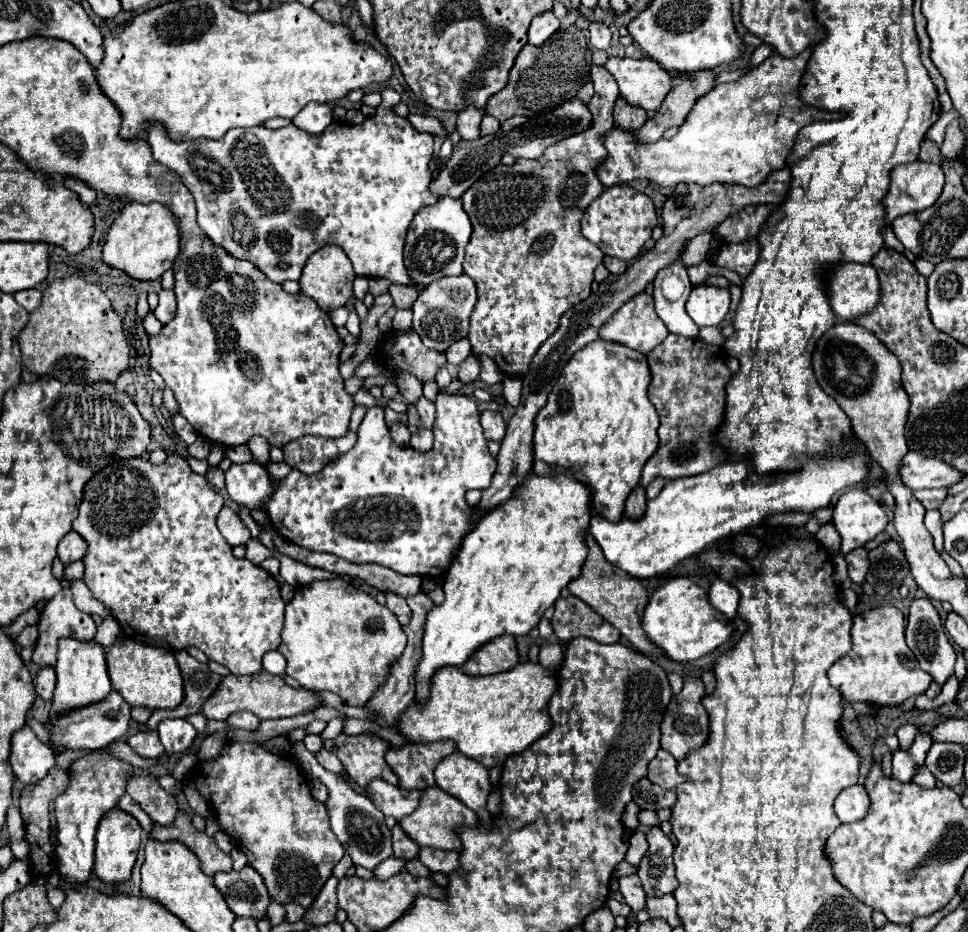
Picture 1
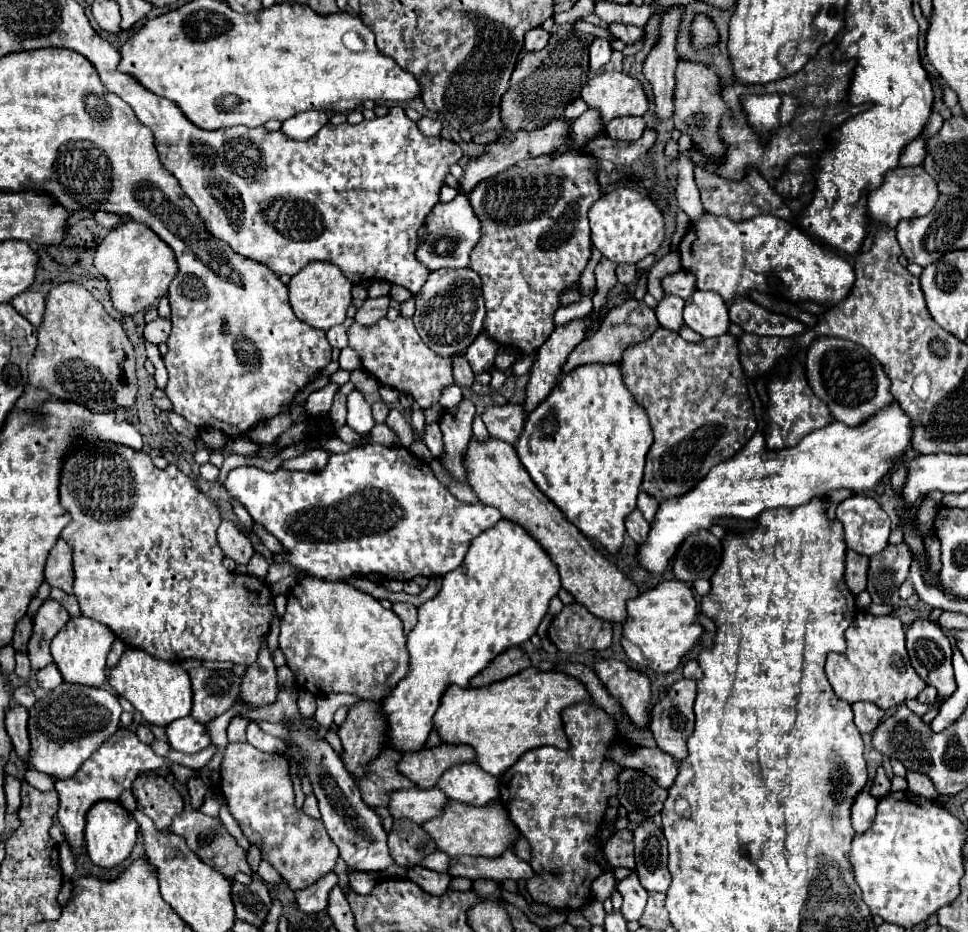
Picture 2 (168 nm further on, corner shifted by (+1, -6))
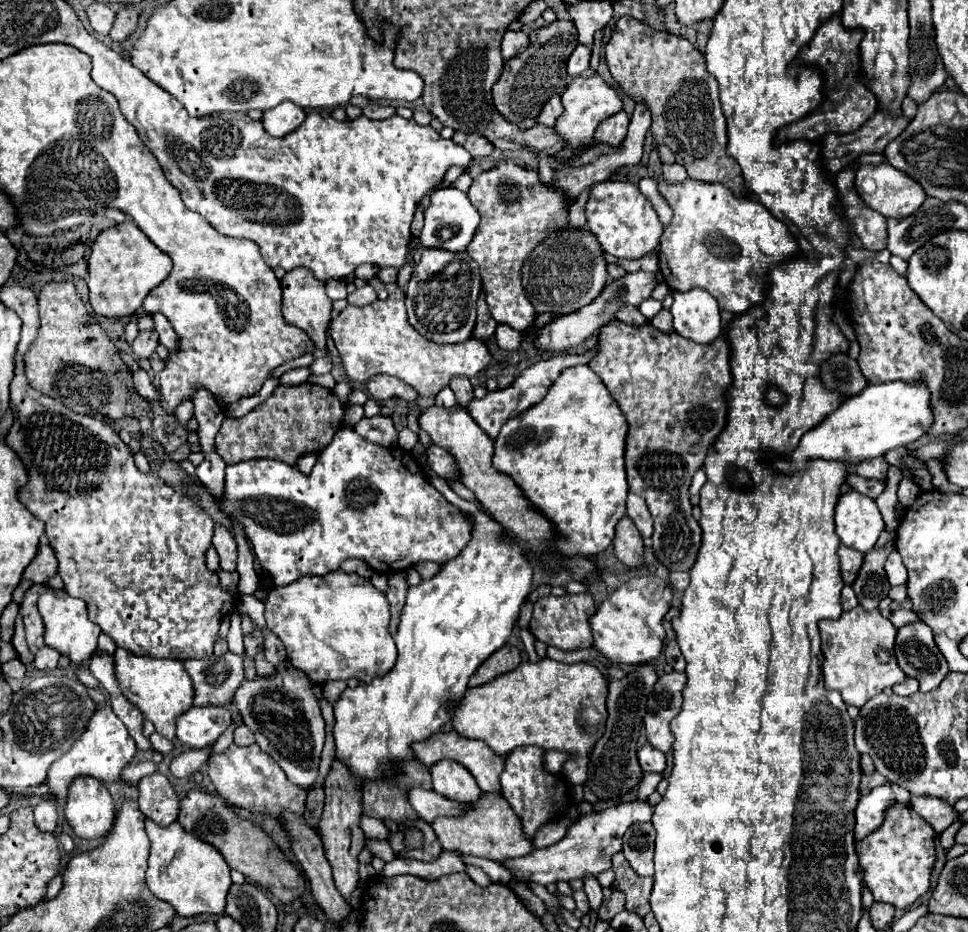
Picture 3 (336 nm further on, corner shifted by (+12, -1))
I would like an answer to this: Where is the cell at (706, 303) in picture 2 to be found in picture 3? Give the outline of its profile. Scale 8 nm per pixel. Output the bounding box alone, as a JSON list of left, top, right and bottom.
[673,289,721,343]

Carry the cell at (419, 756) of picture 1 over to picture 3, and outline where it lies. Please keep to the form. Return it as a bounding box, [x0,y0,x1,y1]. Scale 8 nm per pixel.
[413,731,507,793]

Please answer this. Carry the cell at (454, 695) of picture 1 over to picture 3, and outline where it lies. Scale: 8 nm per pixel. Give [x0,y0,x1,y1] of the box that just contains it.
[453,657,607,785]

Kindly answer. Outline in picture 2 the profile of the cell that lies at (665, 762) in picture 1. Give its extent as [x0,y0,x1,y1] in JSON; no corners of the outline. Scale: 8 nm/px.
[610,748,678,788]

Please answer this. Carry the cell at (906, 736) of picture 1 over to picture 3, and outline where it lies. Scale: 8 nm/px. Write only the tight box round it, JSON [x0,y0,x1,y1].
[895,621,949,693]

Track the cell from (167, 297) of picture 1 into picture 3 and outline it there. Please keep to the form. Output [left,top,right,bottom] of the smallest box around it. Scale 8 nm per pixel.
[131,331,159,359]

